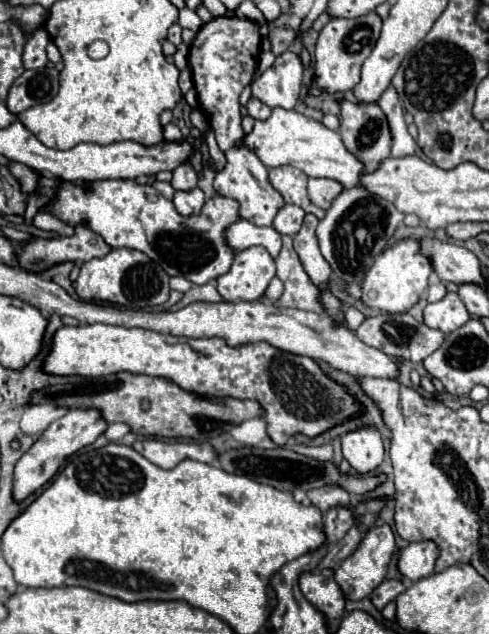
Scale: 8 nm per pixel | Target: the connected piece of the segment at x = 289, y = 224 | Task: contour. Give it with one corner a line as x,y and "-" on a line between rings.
286,204
280,208
280,212
276,214
272,226
276,228
278,234
288,234
288,236
294,236
300,226
302,226
302,220
304,220
304,210
300,206
292,206
292,204

